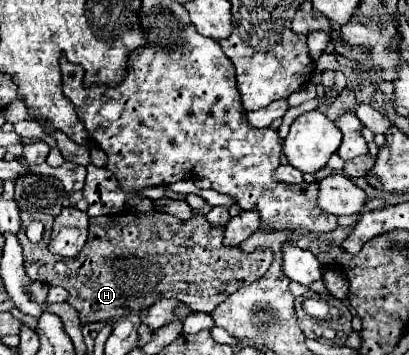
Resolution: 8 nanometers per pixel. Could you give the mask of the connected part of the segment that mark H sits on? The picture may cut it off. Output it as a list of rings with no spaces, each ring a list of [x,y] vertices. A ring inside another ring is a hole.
[[[150,210],[146,214],[90,218],[88,242],[76,258],[60,258],[50,254],[46,238],[36,244],[26,238],[26,226],[38,218],[48,230],[52,216],[32,216],[20,212],[22,226],[18,238],[24,250],[26,274],[42,284],[66,288],[70,294],[68,304],[78,310],[82,324],[106,322],[110,318],[120,318],[126,312],[138,314],[160,298],[176,298],[178,302],[184,302],[192,312],[210,314],[240,286],[248,286],[264,276],[272,264],[270,250],[244,254],[240,248],[228,248],[224,262],[208,262],[208,258],[220,258],[216,254],[220,254],[222,248],[222,234],[218,236],[218,230],[214,230],[202,214],[196,214],[188,222],[158,210]]]

